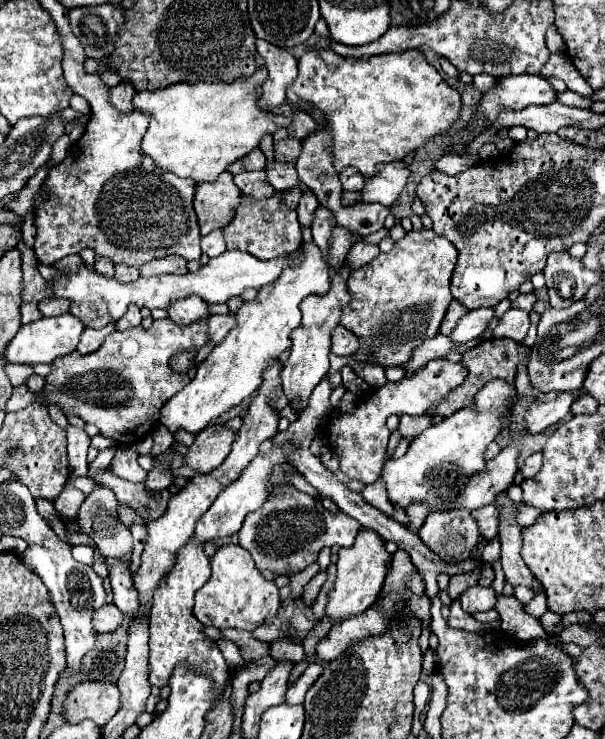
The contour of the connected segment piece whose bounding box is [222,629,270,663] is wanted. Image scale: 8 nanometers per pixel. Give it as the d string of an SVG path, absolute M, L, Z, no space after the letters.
M222 629L224 639L236 643L246 663L256 661L260 657L270 655L270 645L264 641L258 641L250 631L236 631L236 629Z

